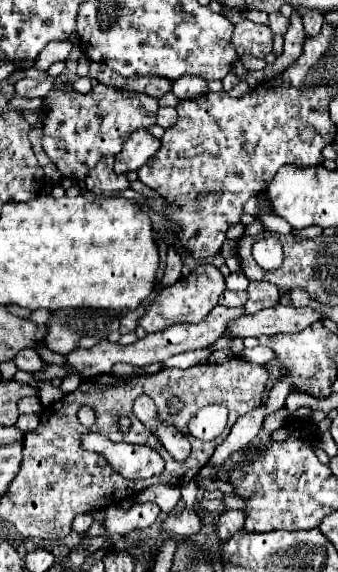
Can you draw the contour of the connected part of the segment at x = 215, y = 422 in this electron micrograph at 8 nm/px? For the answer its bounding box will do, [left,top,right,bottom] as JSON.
[188,405,228,441]

